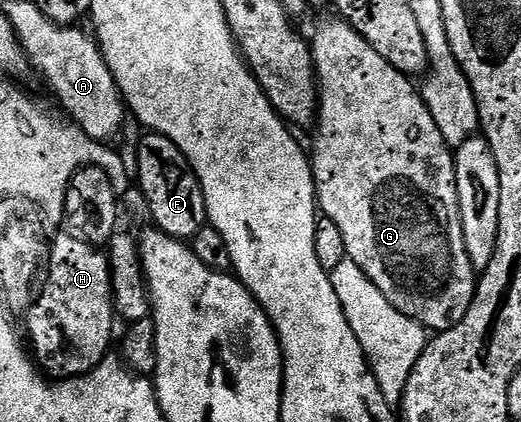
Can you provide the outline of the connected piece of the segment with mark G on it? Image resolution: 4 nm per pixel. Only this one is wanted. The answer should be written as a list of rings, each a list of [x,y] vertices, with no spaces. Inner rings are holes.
[[[332,18],[333,20],[325,20],[317,28],[317,33],[311,39],[311,51],[313,54],[313,69],[317,71],[317,95],[319,103],[317,106],[317,118],[315,121],[315,133],[317,137],[313,140],[313,152],[311,148],[311,163],[313,165],[313,185],[317,188],[317,202],[320,211],[323,213],[324,219],[335,222],[335,226],[339,226],[339,234],[343,234],[343,246],[348,259],[355,262],[355,266],[359,272],[367,274],[367,278],[371,278],[371,282],[375,282],[375,286],[379,286],[379,290],[383,294],[383,298],[387,298],[387,302],[391,302],[391,306],[395,306],[395,310],[399,310],[407,318],[411,318],[416,324],[420,324],[422,328],[430,333],[446,332],[449,328],[457,325],[467,314],[467,310],[473,301],[473,292],[477,288],[477,280],[471,266],[471,260],[467,258],[467,248],[463,242],[463,226],[461,225],[461,215],[459,214],[459,194],[457,193],[457,183],[455,182],[455,166],[453,165],[454,153],[451,151],[450,145],[445,143],[443,134],[439,130],[439,126],[435,122],[435,118],[429,113],[429,108],[425,105],[424,95],[419,91],[410,77],[404,76],[399,70],[395,70],[395,66],[391,66],[391,62],[387,62],[387,58],[382,58],[375,50],[371,50],[371,46],[366,42],[357,31],[352,28],[346,20],[340,18]]]

